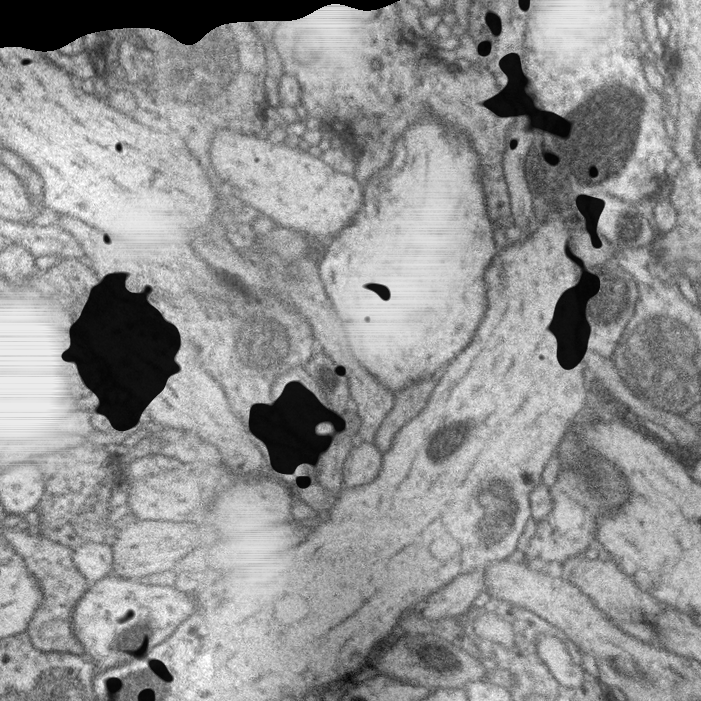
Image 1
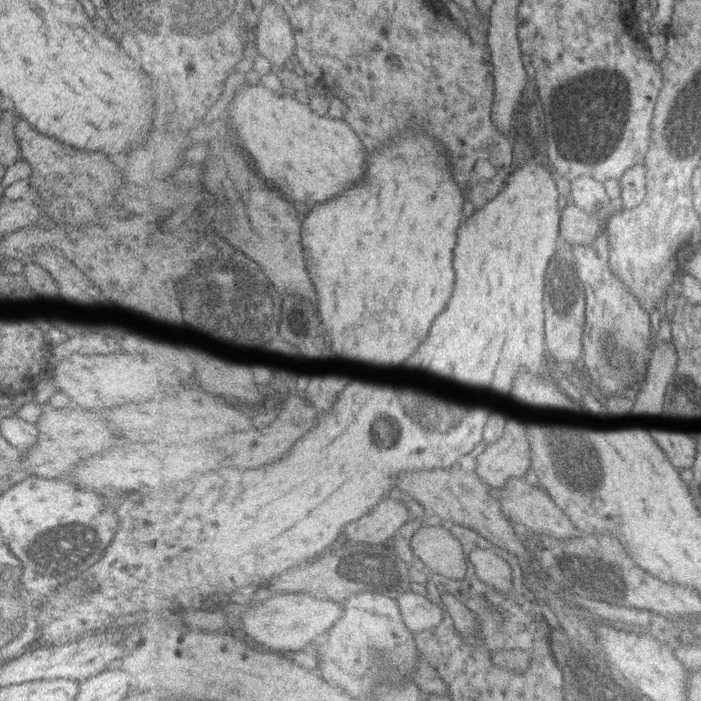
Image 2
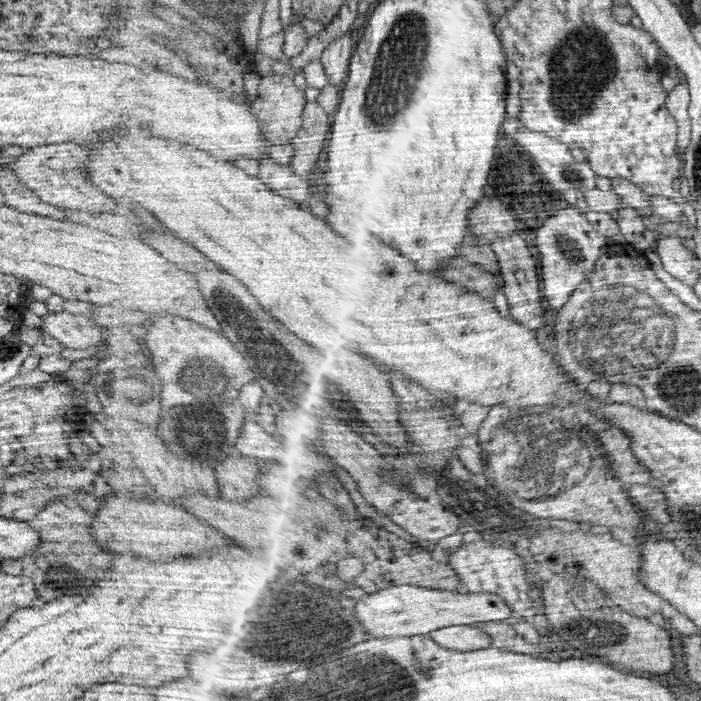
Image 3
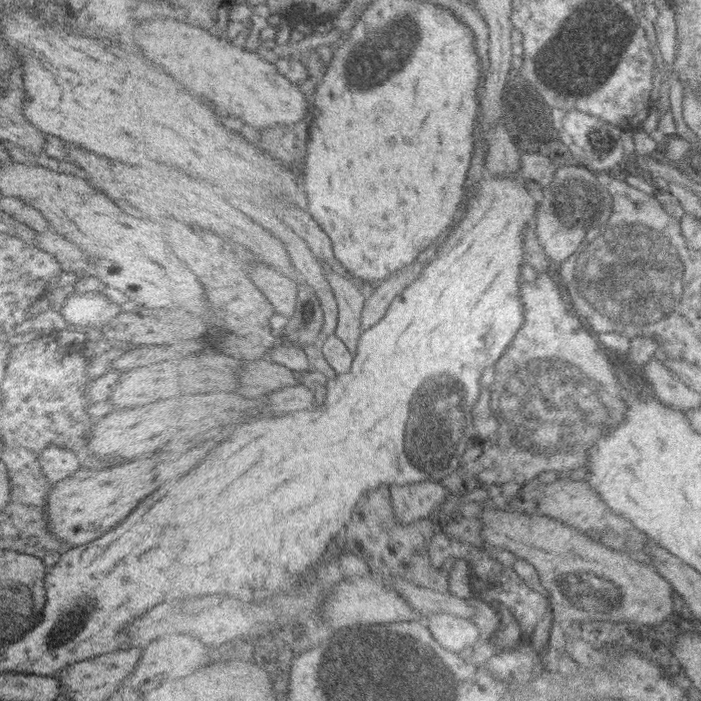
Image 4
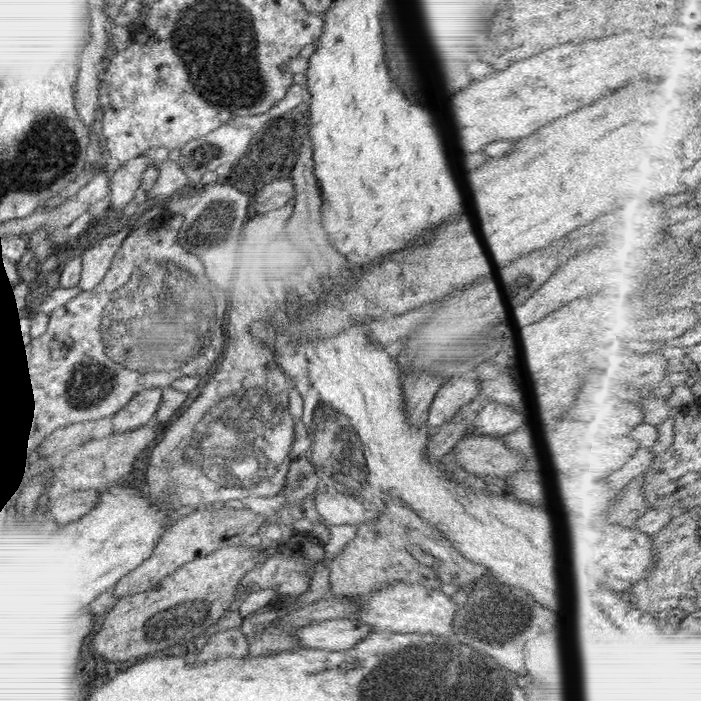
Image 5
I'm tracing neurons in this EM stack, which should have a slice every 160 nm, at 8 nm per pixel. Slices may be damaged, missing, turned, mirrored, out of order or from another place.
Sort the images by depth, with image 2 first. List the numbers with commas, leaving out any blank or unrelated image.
2, 1, 4, 5, 3

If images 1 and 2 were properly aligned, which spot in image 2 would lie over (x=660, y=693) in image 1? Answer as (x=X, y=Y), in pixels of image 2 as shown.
(x=595, y=633)

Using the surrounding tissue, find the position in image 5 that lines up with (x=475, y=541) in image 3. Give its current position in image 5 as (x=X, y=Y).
(x=296, y=527)

